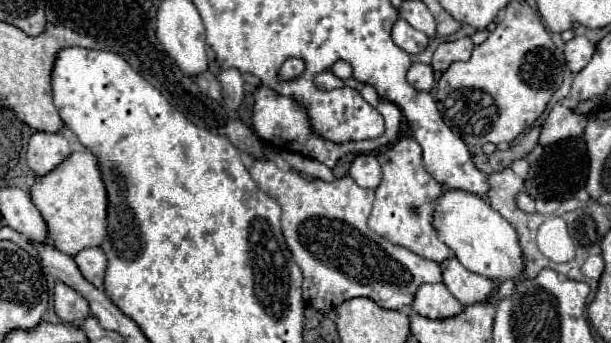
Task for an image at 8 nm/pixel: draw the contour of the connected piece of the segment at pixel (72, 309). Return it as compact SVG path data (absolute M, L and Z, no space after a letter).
M61 281L55 285L53 305L55 305L55 313L65 323L71 323L73 319L85 319L89 315L87 301L77 291L73 291Z

